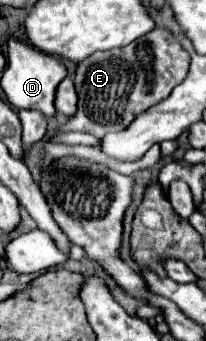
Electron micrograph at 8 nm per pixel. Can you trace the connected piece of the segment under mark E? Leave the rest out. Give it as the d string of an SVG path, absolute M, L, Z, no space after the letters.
M154 28L124 48L96 52L84 58L84 62L78 62L74 76L78 112L58 130L88 132L96 138L102 138L108 132L124 130L138 114L168 98L172 88L186 78L188 66L190 54L180 46L168 28Z

